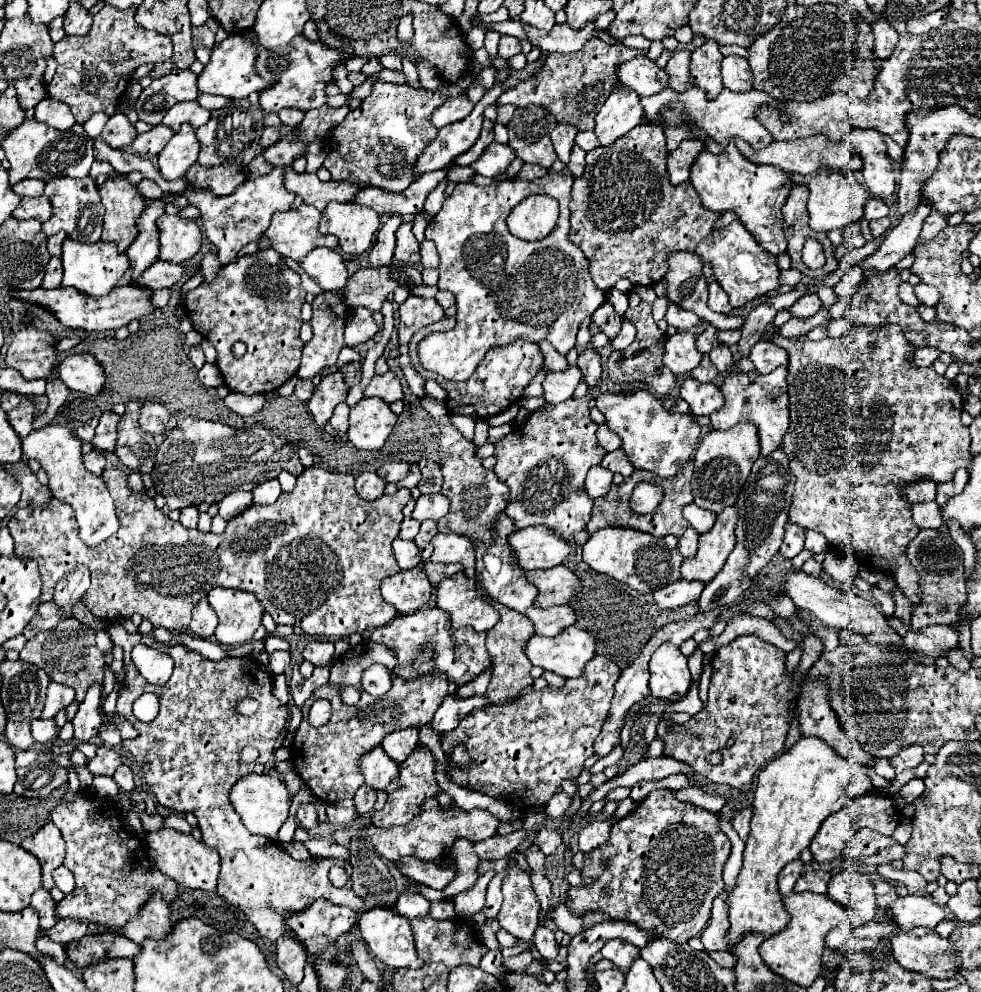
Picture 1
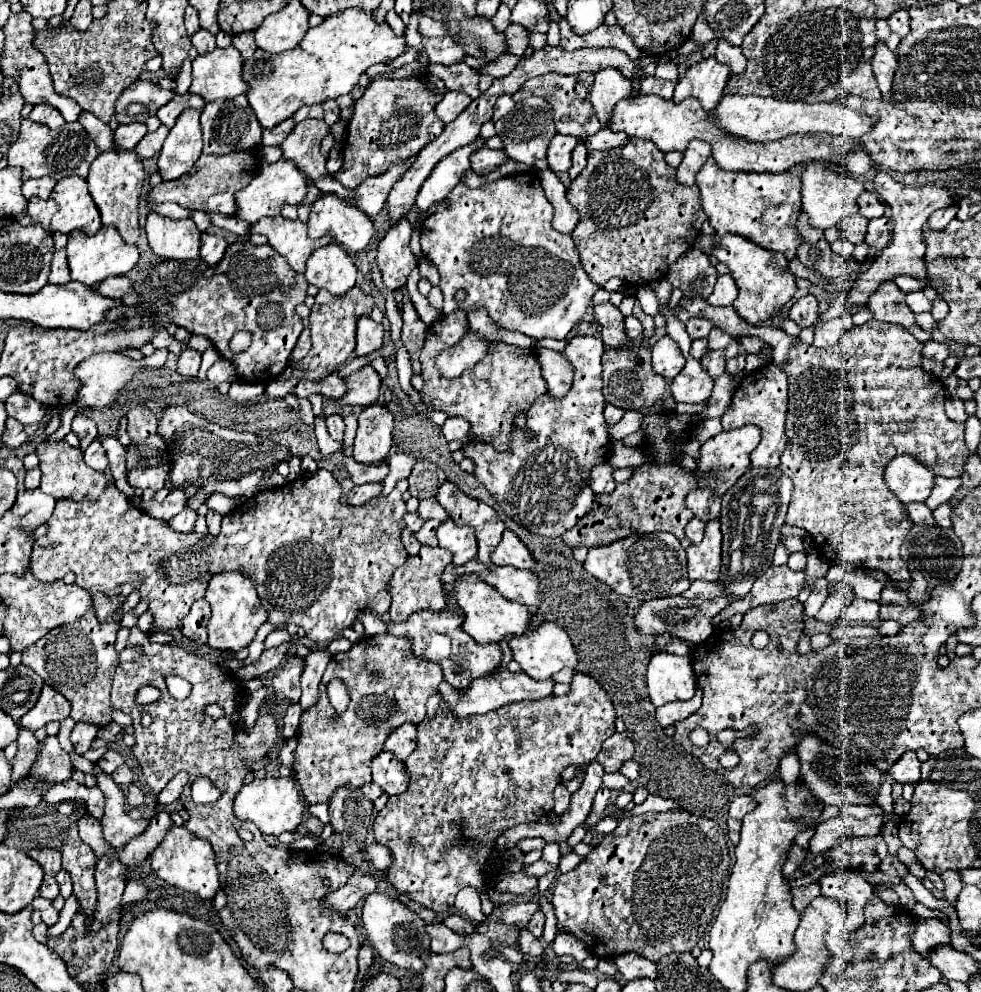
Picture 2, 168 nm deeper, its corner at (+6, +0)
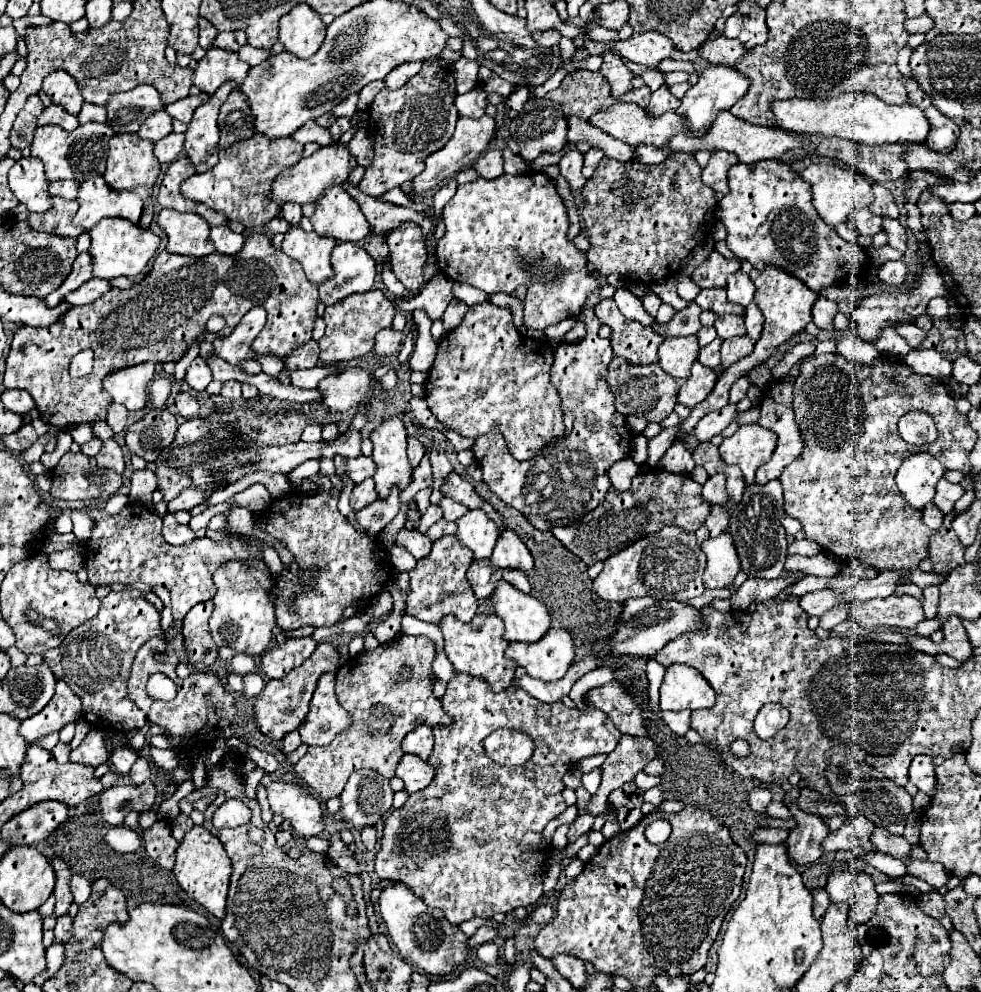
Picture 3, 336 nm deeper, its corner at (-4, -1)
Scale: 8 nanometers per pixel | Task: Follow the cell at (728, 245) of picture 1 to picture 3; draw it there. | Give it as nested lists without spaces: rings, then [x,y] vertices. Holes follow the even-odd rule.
[[[766,267],[764,273],[758,273],[758,271],[754,269],[754,271],[750,273],[750,277],[752,277],[752,283],[756,285],[754,301],[758,303],[758,307],[760,307],[760,311],[762,311],[762,315],[764,315],[764,329],[762,329],[762,335],[760,335],[760,339],[758,339],[754,351],[752,351],[748,357],[744,357],[744,359],[740,359],[738,363],[730,365],[730,367],[718,377],[718,383],[716,383],[716,387],[712,389],[710,397],[706,397],[706,401],[702,401],[702,405],[696,405],[696,407],[692,409],[690,419],[680,427],[680,431],[686,431],[686,429],[690,429],[690,427],[696,427],[698,421],[700,421],[704,415],[708,415],[710,411],[716,411],[716,409],[722,409],[724,405],[728,405],[728,391],[730,391],[732,383],[734,383],[736,379],[740,379],[742,375],[748,375],[754,367],[766,363],[766,361],[776,353],[776,349],[778,349],[784,341],[788,341],[790,337],[802,333],[804,327],[812,321],[812,305],[814,305],[814,301],[818,299],[818,295],[816,295],[812,289],[808,289],[802,281],[798,281],[796,277],[788,275],[786,271],[780,271],[780,269],[774,269],[774,267]]]

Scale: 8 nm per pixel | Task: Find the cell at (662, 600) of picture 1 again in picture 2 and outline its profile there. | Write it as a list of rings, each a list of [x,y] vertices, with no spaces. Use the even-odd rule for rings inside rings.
[[[692,582],[690,588],[686,592],[682,592],[680,596],[684,598],[716,598],[722,596],[722,584],[718,582]]]

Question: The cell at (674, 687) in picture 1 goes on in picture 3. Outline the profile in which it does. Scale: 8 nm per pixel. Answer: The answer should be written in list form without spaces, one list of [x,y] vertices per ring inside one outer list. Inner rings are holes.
[[[670,665],[660,687],[660,707],[664,711],[704,709],[716,703],[716,693],[708,681],[688,665]]]

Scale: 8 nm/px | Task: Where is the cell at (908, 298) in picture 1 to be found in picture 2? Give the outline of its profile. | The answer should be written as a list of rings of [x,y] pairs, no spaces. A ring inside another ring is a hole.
[[[918,290],[918,292],[908,292],[908,294],[906,294],[906,304],[910,306],[910,310],[912,310],[914,314],[926,312],[926,310],[932,308],[932,302],[924,296],[922,290]]]

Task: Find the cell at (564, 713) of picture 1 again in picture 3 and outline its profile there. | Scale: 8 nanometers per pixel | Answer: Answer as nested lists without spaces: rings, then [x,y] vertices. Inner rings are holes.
[[[454,671],[454,677],[448,681],[442,707],[446,715],[450,715],[452,723],[436,725],[432,729],[436,743],[428,763],[436,769],[436,777],[426,789],[410,795],[404,807],[388,813],[380,851],[374,859],[374,871],[380,879],[402,881],[432,907],[444,909],[450,923],[460,925],[472,917],[490,919],[494,913],[510,913],[520,905],[528,907],[542,897],[544,863],[552,853],[552,845],[544,841],[542,831],[550,819],[564,813],[568,807],[562,799],[562,791],[566,787],[562,777],[582,757],[612,753],[620,739],[620,731],[602,711],[594,709],[592,705],[588,705],[588,709],[582,713],[580,709],[568,709],[562,701],[536,701],[518,687],[508,687],[502,693],[494,693],[484,679],[458,671]],[[500,727],[518,729],[532,735],[536,751],[526,765],[502,767],[486,757],[480,743]]]

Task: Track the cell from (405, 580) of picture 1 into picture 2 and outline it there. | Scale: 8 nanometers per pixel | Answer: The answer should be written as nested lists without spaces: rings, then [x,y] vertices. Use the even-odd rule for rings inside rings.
[[[422,546],[422,552],[418,556],[408,556],[404,566],[396,568],[392,580],[390,580],[390,596],[392,596],[392,606],[388,610],[392,622],[404,622],[410,614],[420,612],[420,610],[442,610],[446,604],[442,582],[440,582],[440,572],[452,562],[452,554],[444,548],[432,548],[432,546]]]

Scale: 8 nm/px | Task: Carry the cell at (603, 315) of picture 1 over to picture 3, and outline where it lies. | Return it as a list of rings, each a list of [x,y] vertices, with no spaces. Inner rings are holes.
[[[604,299],[594,309],[600,323],[606,323],[612,329],[610,345],[614,355],[624,357],[630,365],[650,365],[658,361],[658,347],[664,341],[652,327],[644,327],[638,321],[626,319],[614,299]]]

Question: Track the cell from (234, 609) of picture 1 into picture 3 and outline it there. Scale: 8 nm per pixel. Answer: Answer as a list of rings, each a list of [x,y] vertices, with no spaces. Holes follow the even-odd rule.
[[[246,559],[246,561],[226,561],[222,563],[214,575],[216,595],[212,599],[214,611],[210,617],[210,633],[218,647],[232,647],[236,653],[246,653],[252,657],[260,657],[270,641],[272,629],[276,627],[276,595],[272,593],[274,579],[262,559]]]

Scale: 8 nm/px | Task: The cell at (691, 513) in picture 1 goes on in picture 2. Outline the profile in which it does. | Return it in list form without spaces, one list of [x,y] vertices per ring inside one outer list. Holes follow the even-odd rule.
[[[692,490],[686,496],[686,508],[692,510],[692,514],[698,520],[708,522],[712,518],[718,518],[718,514],[720,514],[720,498],[712,496],[712,492],[708,492],[708,490]]]

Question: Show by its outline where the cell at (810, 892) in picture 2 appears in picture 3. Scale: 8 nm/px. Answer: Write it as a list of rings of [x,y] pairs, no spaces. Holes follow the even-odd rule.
[[[814,889],[812,891],[812,897],[814,897],[814,917],[818,921],[822,921],[828,905],[830,905],[830,899],[828,899],[828,893],[824,889]]]

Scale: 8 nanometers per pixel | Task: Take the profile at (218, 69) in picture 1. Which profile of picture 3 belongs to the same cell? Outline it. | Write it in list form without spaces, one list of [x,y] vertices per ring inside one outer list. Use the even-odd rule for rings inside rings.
[[[210,47],[204,59],[198,61],[192,83],[204,93],[212,95],[224,81],[236,81],[238,85],[242,85],[248,75],[248,69],[250,65],[244,63],[238,53]]]

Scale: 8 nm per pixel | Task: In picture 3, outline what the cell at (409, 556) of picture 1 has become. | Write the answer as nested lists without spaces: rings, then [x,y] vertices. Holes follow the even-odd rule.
[[[400,529],[396,533],[396,545],[404,547],[408,553],[412,553],[414,559],[422,559],[430,553],[432,541],[426,533],[420,533],[418,529]]]

